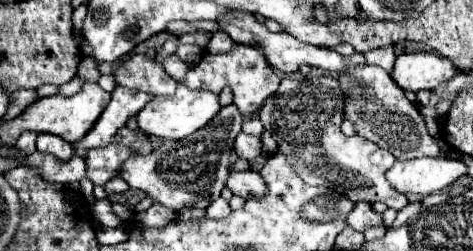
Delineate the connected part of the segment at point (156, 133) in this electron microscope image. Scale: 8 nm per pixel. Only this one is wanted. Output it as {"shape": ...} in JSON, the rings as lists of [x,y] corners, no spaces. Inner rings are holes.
{"shape":[[[179,85],[175,95],[169,97],[153,97],[137,115],[137,125],[143,133],[151,137],[159,137],[165,141],[179,141],[201,129],[207,121],[211,121],[217,111],[221,109],[219,105],[219,95],[209,93],[209,91],[193,91],[185,89],[185,85]]]}

